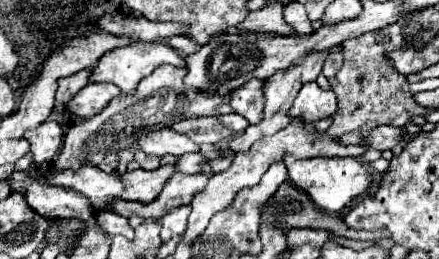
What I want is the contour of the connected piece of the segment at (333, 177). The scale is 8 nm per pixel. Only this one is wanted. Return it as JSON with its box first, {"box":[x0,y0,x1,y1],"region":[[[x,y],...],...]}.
{"box":[284,154,376,212],"region":[[[290,154],[284,156],[284,164],[288,168],[290,180],[304,190],[316,206],[328,212],[338,212],[344,206],[348,206],[350,200],[364,192],[374,192],[376,184],[372,184],[372,176],[366,172],[366,168],[356,160],[356,158],[308,158],[308,160],[298,160]]]}

